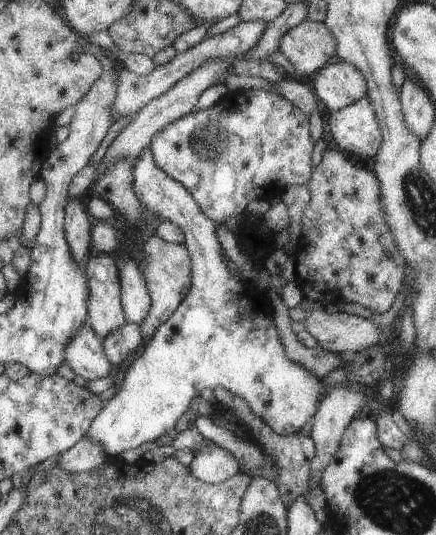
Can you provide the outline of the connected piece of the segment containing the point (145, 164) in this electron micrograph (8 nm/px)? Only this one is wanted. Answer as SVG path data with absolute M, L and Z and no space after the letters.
M148 147L140 149L140 153L137 155L137 158L133 160L131 174L131 186L133 192L135 193L137 200L142 204L143 208L151 210L151 212L157 215L161 221L169 221L177 224L177 226L179 226L183 231L184 244L191 256L192 276L190 290L186 298L179 303L179 312L158 327L158 330L154 332L151 339L149 339L149 342L145 344L143 352L141 352L139 357L133 359L131 364L129 364L124 372L121 388L107 402L107 404L105 404L101 414L95 417L94 423L91 425L87 436L91 437L95 442L101 443L110 457L119 459L123 451L126 451L127 449L137 450L141 443L154 441L155 438L161 434L171 431L171 429L174 428L175 422L177 422L177 418L179 418L179 416L189 408L191 398L198 397L206 389L214 389L215 387L227 389L229 392L234 393L235 396L242 398L250 408L250 411L262 417L262 420L270 425L270 427L279 435L291 435L299 431L301 426L303 426L311 416L315 416L319 408L320 401L324 398L326 386L321 384L321 378L317 378L311 371L308 371L305 367L295 361L292 361L290 357L287 356L282 344L282 339L280 336L277 336L277 332L275 332L275 326L273 326L273 324L271 324L271 328L269 328L269 324L267 324L267 326L265 326L265 324L257 324L257 322L259 322L259 320L257 320L257 318L259 318L259 316L257 316L257 310L260 310L260 308L249 308L249 294L247 294L247 290L245 290L243 282L241 282L239 278L233 278L233 276L229 274L227 264L225 264L225 258L221 256L221 245L217 239L217 224L203 214L194 197L190 195L190 192L187 192L186 188L183 188L182 184L179 184L178 181L167 176L167 173L163 172L162 169L154 163L153 154Z

